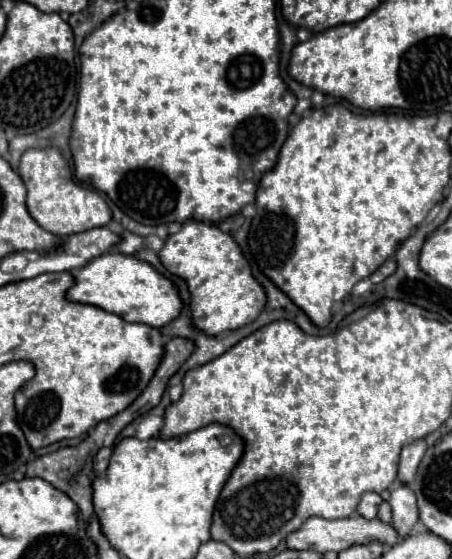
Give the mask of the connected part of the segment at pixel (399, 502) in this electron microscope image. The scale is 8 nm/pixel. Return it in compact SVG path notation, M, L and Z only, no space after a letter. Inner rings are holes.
M397 483L397 487L391 489L389 505L393 509L393 523L395 527L399 527L399 537L407 537L413 525L419 521L415 493L409 485Z

